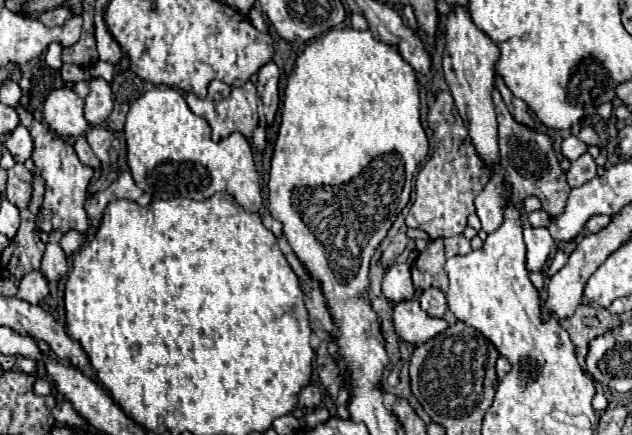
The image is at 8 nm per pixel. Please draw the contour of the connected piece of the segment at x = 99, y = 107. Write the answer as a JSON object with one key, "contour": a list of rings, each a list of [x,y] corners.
{"contour":[[[103,78],[89,80],[89,96],[85,98],[85,120],[91,126],[99,126],[113,110],[113,94],[109,82]]]}

